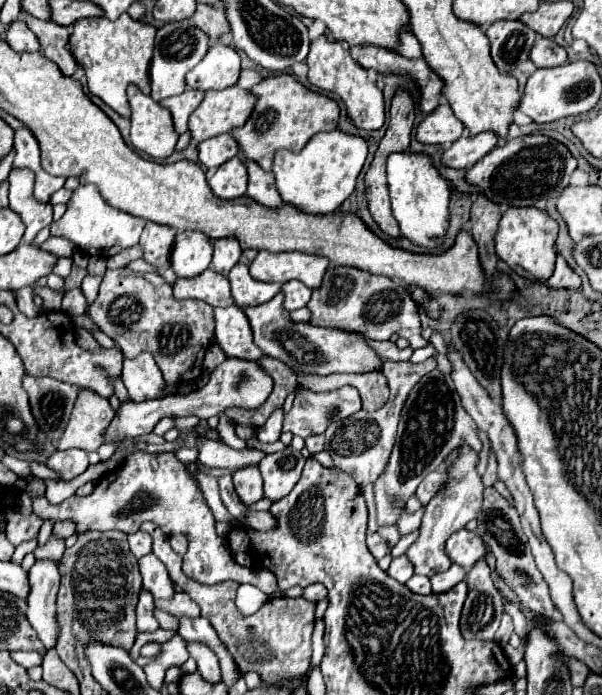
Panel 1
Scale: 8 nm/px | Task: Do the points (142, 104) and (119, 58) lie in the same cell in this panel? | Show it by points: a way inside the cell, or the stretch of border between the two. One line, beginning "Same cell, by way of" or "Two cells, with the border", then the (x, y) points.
Two cells, with the border (130, 118), (131, 109), (127, 98), (127, 88), (131, 84), (136, 84), (140, 88), (140, 91), (142, 91), (142, 93), (150, 94)

